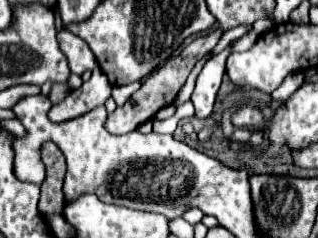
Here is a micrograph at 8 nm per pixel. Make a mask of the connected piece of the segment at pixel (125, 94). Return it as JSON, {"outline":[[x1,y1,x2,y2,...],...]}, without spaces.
{"outline":[[133,82,133,84,127,84,127,86,117,86,117,88,113,88,113,100,117,102,117,106,123,106,127,100,129,100,129,96,139,88,141,84,139,82]]}

